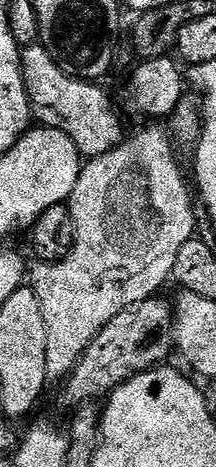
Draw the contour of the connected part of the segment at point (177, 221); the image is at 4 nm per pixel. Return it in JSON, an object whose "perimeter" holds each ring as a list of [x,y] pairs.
{"perimeter":[[[143,129],[132,141],[131,138],[125,139],[113,151],[109,151],[100,157],[90,158],[84,164],[81,175],[77,179],[77,187],[73,187],[69,204],[73,215],[73,227],[75,228],[75,242],[70,255],[63,258],[62,261],[36,264],[36,269],[34,266],[29,273],[30,288],[34,289],[37,299],[41,303],[41,315],[45,315],[45,371],[47,372],[47,380],[51,383],[55,383],[55,381],[62,383],[67,380],[67,376],[75,370],[75,364],[81,359],[81,355],[87,350],[89,343],[93,343],[93,339],[97,339],[97,331],[101,331],[101,327],[105,327],[105,323],[109,323],[109,319],[114,319],[117,315],[121,315],[121,311],[156,296],[160,292],[159,288],[166,281],[172,280],[173,263],[177,263],[177,255],[181,252],[181,247],[185,247],[185,243],[189,243],[197,233],[195,219],[197,201],[193,196],[193,185],[188,174],[187,177],[183,174],[183,165],[179,162],[179,153],[175,150],[170,135],[163,129]]]}

